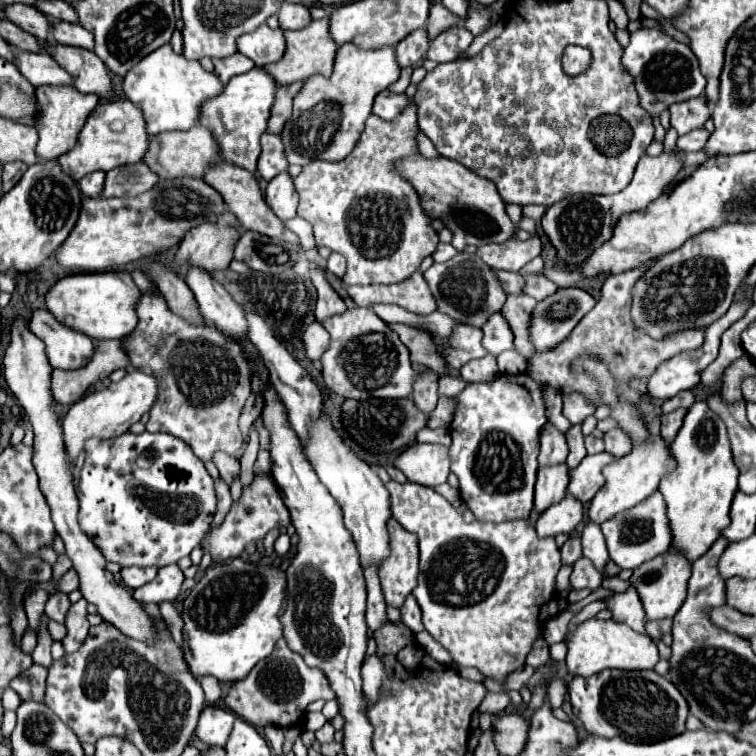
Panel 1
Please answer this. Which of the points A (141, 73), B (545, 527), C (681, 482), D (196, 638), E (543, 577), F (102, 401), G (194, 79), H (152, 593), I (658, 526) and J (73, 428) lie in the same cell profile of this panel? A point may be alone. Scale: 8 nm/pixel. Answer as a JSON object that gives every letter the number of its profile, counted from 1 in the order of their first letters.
{"A":1,"B":2,"C":3,"D":4,"E":5,"F":6,"G":1,"H":7,"I":8,"J":6}

